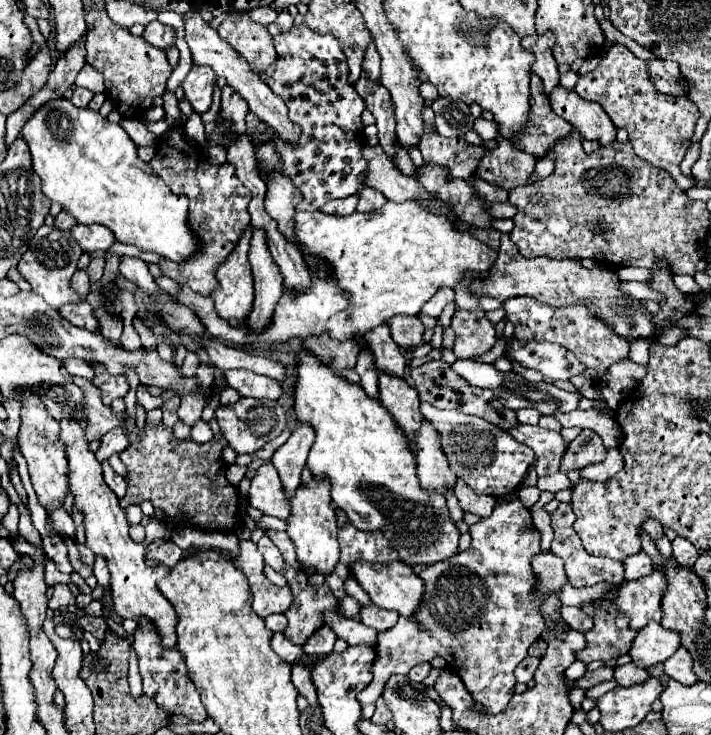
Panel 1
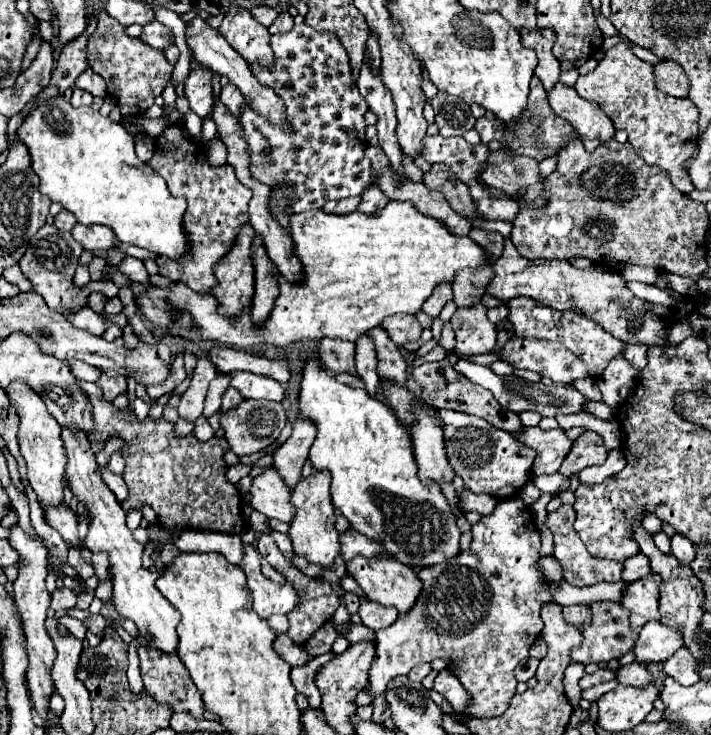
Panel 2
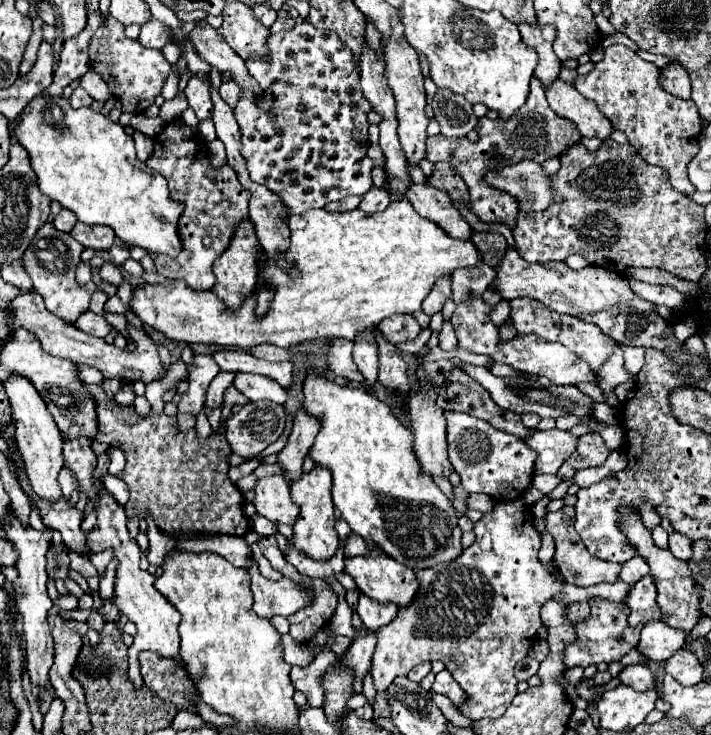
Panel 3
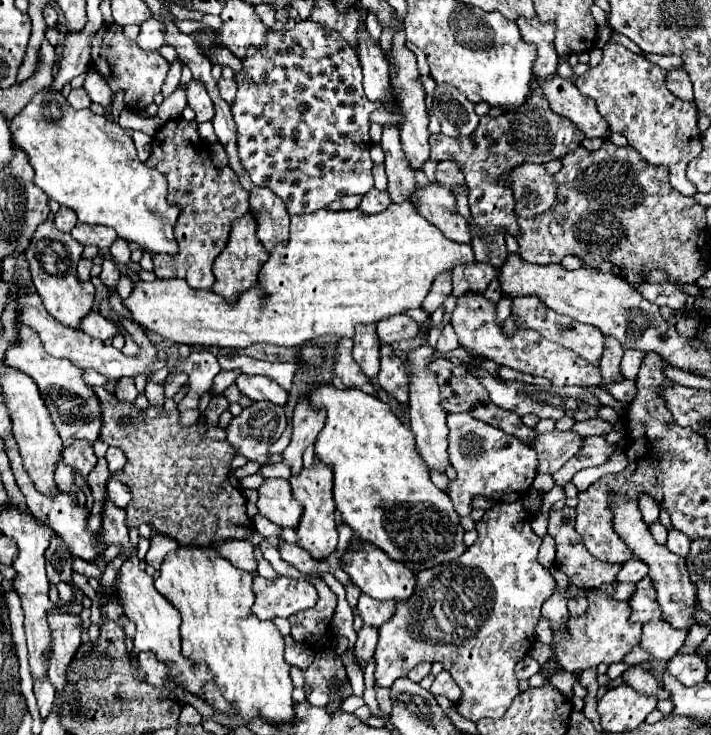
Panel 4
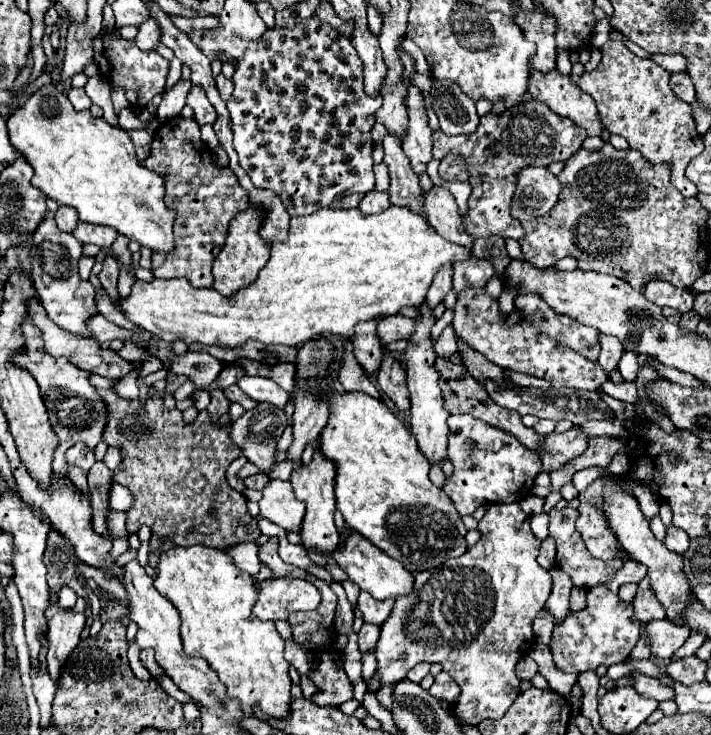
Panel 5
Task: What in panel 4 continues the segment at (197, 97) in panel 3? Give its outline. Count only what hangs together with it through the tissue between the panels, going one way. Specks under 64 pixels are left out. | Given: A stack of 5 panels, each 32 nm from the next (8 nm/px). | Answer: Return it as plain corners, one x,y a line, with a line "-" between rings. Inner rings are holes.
194,80
188,84
188,106
196,112
196,122
212,122
214,118
214,106
208,98
208,92
204,92
204,84
196,84

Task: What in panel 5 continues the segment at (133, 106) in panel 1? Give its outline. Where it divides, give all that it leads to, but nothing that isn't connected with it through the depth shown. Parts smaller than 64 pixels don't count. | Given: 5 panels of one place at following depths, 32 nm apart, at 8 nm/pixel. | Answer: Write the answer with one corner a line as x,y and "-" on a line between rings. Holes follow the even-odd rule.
114,34
98,36
94,40
94,62
98,64
100,74
112,86
122,86
126,90
128,102
134,110
148,106
156,94
164,92
168,76
168,60
162,58
158,52
144,52
136,48
136,44
130,40
122,40

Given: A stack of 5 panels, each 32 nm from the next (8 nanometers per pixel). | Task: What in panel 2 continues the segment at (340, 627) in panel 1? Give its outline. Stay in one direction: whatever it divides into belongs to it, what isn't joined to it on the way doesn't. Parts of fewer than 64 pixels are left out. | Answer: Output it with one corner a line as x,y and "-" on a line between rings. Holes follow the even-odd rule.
348,624
348,632
344,632
344,636
350,640
350,644
354,644
356,640
368,640
368,636
374,636
374,630
364,628
362,624

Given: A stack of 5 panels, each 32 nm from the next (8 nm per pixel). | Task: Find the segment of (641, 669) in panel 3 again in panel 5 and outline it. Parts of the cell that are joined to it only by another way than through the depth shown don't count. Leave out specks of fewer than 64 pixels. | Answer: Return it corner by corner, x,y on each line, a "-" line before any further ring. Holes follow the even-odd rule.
632,674
632,678
634,678
634,688
638,690
640,696
654,698
658,702
674,700
674,690
670,686
666,686
664,682
656,680
656,678
648,678
644,674

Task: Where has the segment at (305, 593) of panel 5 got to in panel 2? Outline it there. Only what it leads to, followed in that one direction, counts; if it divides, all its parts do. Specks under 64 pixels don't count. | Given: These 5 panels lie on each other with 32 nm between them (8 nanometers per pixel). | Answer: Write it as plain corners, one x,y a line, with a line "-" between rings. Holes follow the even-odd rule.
250,544
244,546
246,546
246,554
240,568
246,572
250,580
250,590
254,596
254,612
260,618
268,618
272,614
290,614
300,600
294,586
288,580
276,584
264,578
260,572
260,554
254,550
254,546

